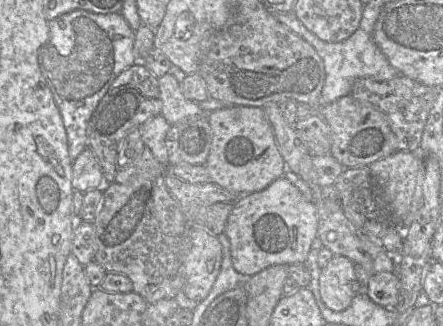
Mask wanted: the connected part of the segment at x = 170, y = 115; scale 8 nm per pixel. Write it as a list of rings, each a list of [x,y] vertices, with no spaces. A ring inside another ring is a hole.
[[[169,73],[163,75],[162,77],[158,78],[158,85],[159,85],[159,92],[160,92],[160,99],[162,102],[162,107],[161,107],[161,112],[160,114],[167,120],[167,122],[170,125],[175,125],[177,123],[180,123],[183,120],[187,120],[190,117],[196,117],[200,116],[201,114],[208,114],[208,113],[203,113],[202,110],[200,109],[198,103],[193,102],[191,100],[188,100],[182,90],[181,90],[181,85],[180,83],[175,79],[175,77]]]

